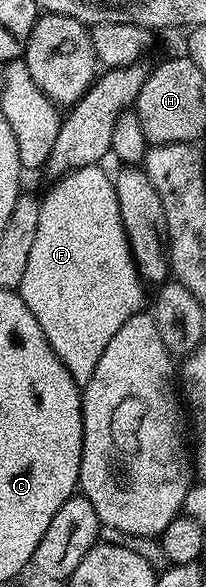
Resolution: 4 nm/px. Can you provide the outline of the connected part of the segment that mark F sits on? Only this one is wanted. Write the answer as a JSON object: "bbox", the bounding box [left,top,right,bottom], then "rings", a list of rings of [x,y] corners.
{"bbox":[18,165,146,385],"rings":[[[97,165],[73,170],[70,175],[72,183],[58,188],[57,196],[40,199],[38,233],[30,249],[26,274],[22,276],[18,288],[22,301],[26,301],[26,309],[34,313],[34,321],[42,325],[42,333],[46,333],[54,353],[63,361],[70,377],[78,385],[90,381],[91,373],[98,365],[106,345],[113,340],[114,333],[145,306],[146,284],[132,260],[126,229],[122,229],[122,213],[118,213],[118,197],[114,193],[112,179],[102,168]]]}

